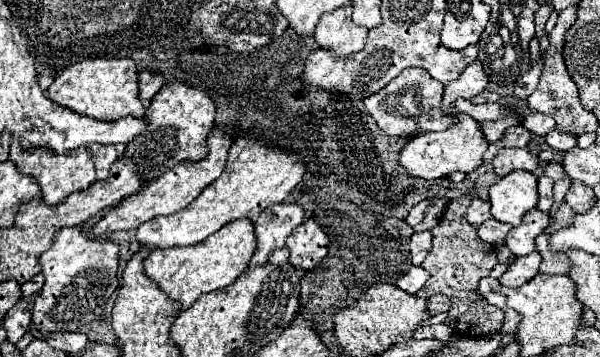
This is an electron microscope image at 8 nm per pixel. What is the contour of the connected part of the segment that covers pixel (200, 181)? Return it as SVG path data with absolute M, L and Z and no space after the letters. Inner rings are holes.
M214 128L208 136L210 152L204 160L200 160L198 164L178 164L178 168L172 168L170 172L166 172L166 176L154 180L154 184L146 186L144 190L140 190L140 192L136 192L128 198L124 198L118 206L114 206L106 212L106 216L92 228L92 234L96 238L106 238L110 232L134 230L146 220L184 210L208 184L212 184L220 176L220 172L226 166L230 146L232 146L232 136L226 136L226 132L222 132L222 128Z

